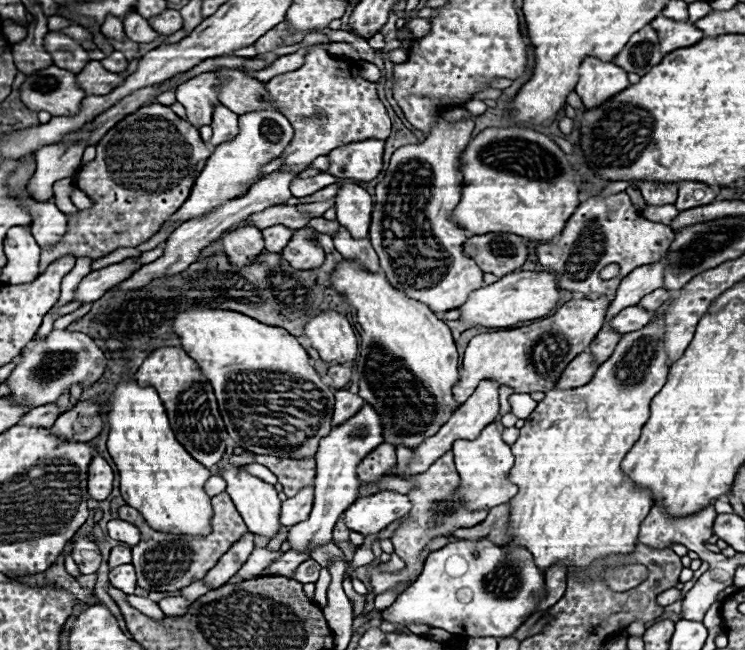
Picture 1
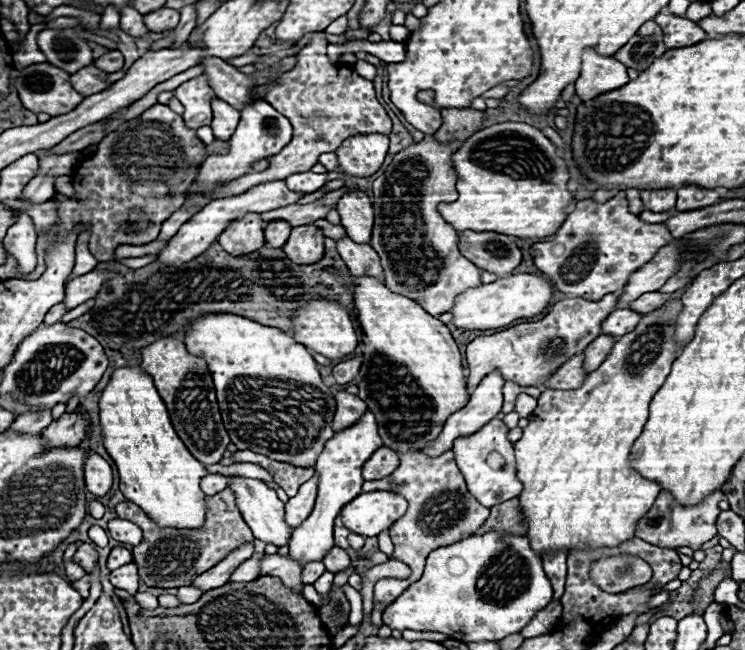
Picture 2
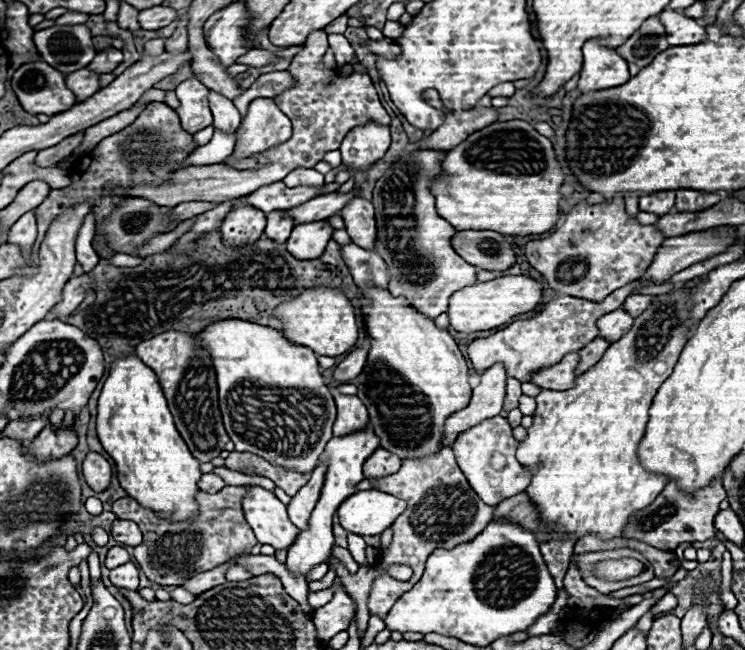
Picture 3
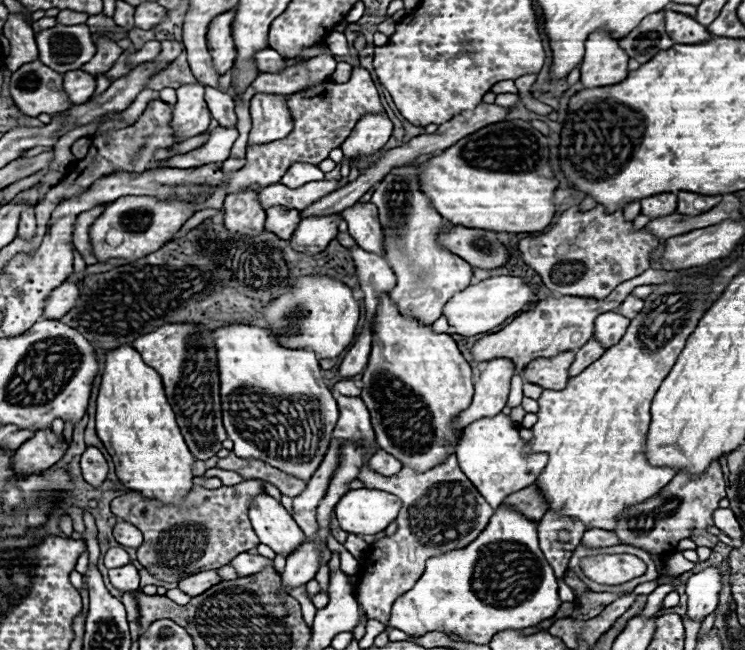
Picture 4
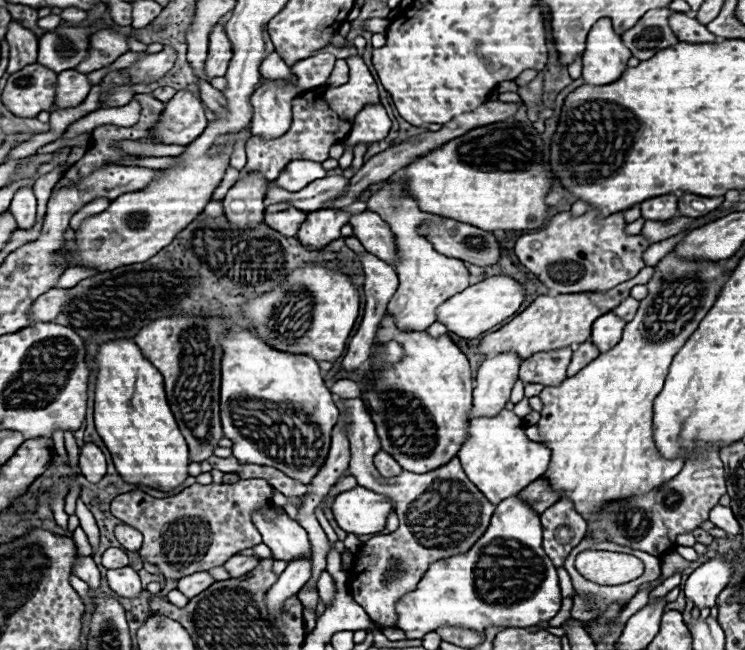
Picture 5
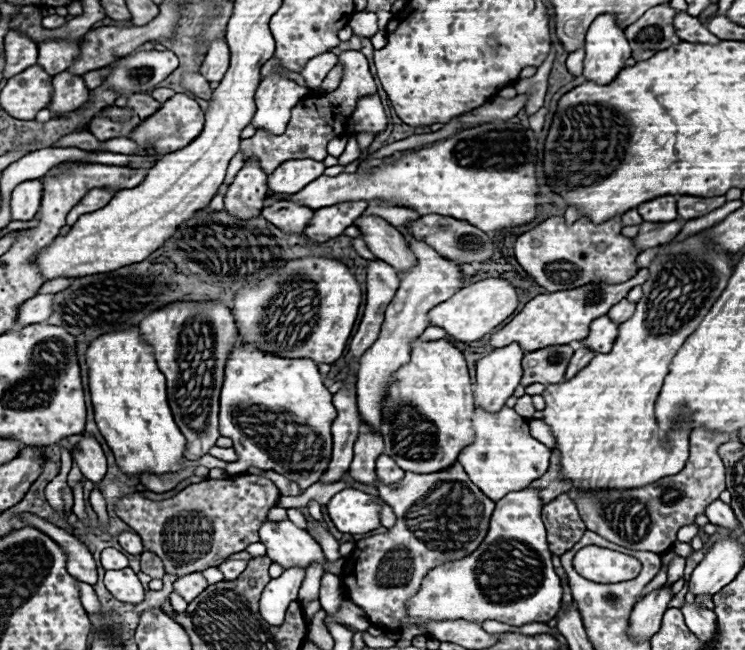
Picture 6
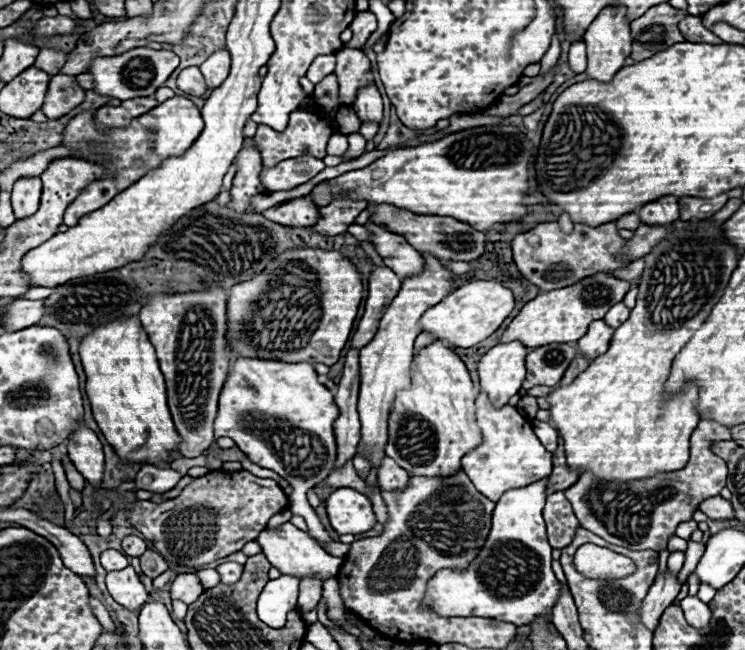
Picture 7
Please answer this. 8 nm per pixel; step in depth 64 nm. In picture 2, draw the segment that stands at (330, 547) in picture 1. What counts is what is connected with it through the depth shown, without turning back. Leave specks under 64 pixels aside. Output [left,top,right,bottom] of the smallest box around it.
[322,548,348,572]

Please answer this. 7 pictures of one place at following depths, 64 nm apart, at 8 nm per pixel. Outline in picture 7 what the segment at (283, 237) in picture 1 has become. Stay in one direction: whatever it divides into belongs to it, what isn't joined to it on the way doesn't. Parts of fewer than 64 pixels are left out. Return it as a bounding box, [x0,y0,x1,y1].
[262,198,318,228]

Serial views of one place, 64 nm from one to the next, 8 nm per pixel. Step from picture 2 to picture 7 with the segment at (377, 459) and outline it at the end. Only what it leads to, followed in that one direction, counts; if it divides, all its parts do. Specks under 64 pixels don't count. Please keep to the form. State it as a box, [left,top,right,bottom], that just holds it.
[378,458,408,490]

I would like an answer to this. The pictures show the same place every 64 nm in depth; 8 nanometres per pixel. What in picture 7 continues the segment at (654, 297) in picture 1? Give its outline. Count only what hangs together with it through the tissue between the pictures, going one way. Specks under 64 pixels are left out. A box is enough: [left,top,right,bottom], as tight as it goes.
[604,302,630,328]

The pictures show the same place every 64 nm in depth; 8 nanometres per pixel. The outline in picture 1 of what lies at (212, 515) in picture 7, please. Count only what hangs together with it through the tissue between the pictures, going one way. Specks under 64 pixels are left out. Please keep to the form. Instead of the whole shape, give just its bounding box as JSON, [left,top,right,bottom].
[118,492,248,592]

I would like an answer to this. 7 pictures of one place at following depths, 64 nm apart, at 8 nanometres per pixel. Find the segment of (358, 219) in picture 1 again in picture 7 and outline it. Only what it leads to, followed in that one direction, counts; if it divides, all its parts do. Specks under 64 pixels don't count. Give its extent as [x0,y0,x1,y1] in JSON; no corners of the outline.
[364,222,424,278]

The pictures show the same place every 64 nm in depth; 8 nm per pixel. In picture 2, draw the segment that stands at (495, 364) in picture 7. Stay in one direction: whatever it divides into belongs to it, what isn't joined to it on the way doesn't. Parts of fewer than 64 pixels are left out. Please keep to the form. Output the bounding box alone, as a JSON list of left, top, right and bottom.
[422,372,504,458]

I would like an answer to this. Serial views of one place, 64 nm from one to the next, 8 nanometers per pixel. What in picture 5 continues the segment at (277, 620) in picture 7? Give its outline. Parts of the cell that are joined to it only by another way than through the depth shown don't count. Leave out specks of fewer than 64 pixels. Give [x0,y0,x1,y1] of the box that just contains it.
[266,558,312,614]

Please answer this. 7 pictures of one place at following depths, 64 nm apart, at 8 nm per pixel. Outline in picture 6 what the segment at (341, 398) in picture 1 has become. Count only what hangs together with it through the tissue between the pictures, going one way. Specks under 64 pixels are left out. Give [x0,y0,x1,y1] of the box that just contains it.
[342,422,494,632]

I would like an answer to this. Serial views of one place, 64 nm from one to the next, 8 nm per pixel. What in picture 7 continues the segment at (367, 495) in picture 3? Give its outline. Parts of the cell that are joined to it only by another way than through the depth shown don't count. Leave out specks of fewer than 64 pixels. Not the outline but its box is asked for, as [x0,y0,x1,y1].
[326,488,376,534]

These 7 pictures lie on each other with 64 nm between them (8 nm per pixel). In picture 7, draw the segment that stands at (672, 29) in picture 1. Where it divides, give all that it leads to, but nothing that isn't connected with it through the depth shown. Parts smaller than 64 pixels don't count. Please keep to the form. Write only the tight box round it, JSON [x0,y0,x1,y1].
[678,16,722,44]

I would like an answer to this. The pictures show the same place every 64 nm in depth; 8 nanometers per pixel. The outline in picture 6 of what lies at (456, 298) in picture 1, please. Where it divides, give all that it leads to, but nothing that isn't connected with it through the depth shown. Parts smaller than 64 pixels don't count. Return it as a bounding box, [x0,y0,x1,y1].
[356,200,464,432]

